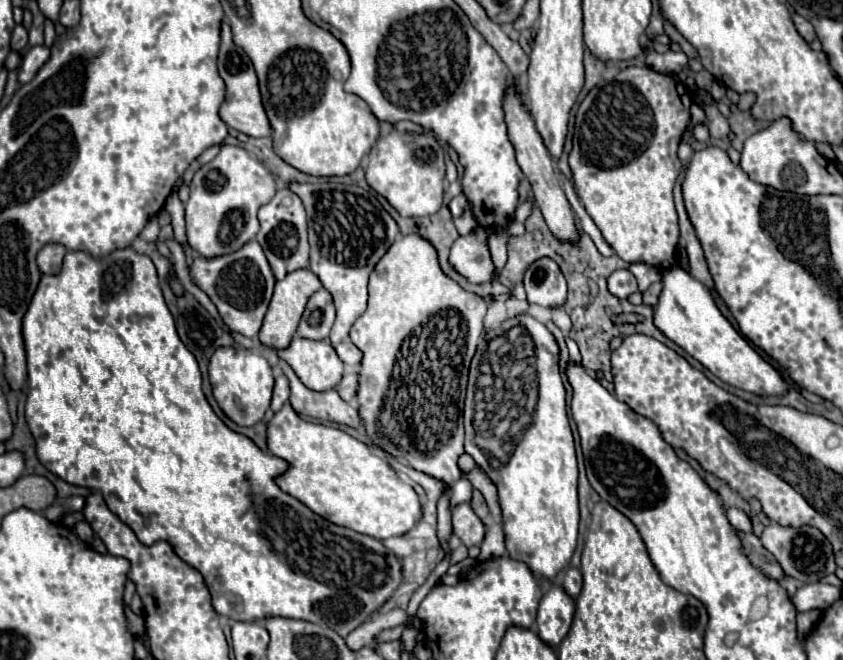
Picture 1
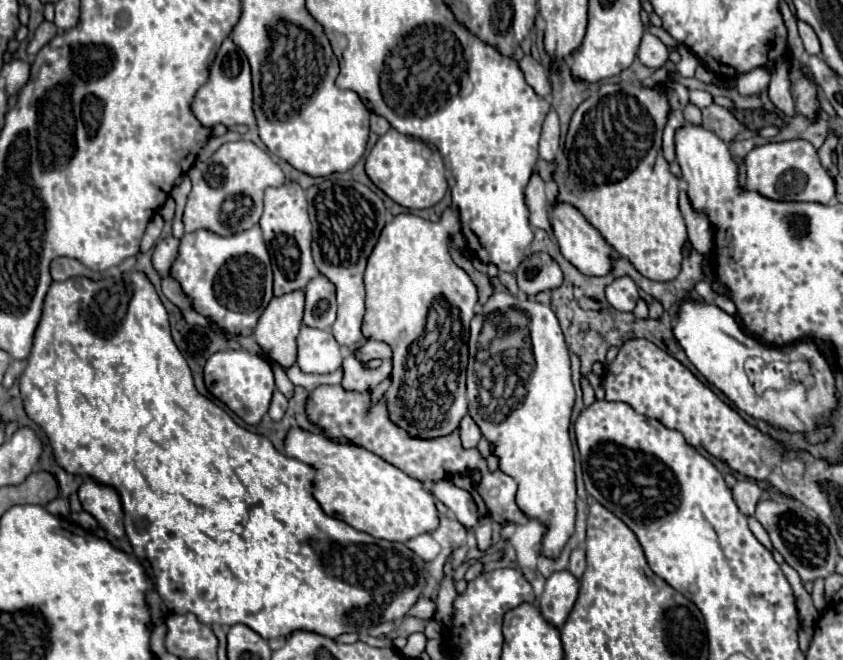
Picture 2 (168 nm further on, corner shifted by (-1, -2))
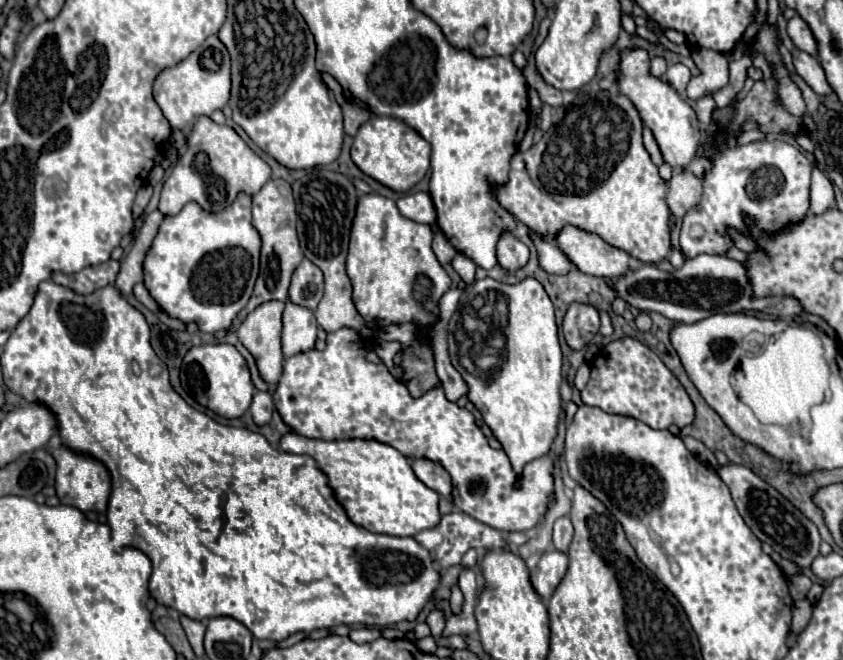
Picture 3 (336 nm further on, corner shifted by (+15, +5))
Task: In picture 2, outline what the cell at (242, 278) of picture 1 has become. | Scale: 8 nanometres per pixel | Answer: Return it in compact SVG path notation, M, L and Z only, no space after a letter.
M258 224L236 236L216 236L208 230L184 234L170 276L178 280L180 290L190 298L196 312L230 334L252 336L260 314L272 300L270 256Z

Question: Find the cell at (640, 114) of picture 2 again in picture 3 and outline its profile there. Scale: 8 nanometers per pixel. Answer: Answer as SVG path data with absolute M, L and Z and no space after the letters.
M598 89L566 107L564 119L550 127L526 153L512 157L510 181L496 189L504 209L542 237L556 237L564 225L576 225L600 235L608 245L626 251L644 263L658 263L670 253L670 211L666 205L666 181L650 161L642 145L642 119L632 101L622 93Z

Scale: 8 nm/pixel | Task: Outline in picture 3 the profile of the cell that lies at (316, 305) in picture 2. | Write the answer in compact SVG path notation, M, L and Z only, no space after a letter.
M304 259L296 273L292 275L292 283L288 289L288 299L300 307L306 307L310 311L314 311L322 299L322 291L324 291L324 283L322 283L322 271L310 263L308 259Z

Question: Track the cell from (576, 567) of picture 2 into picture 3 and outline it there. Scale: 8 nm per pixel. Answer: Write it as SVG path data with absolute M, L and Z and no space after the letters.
M562 517L554 523L554 549L566 553L572 543L572 523L568 517Z

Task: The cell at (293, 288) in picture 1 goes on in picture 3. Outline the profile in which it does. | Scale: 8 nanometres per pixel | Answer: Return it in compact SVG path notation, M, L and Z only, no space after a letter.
M266 301L264 305L258 305L252 313L248 313L236 329L242 345L254 355L262 379L270 385L278 383L282 375L282 313L282 301Z

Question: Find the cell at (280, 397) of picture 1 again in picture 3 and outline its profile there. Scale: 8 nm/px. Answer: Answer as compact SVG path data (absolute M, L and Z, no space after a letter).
M256 391L252 405L250 405L250 413L252 413L256 425L266 425L272 417L272 409L274 409L272 397L266 391Z

